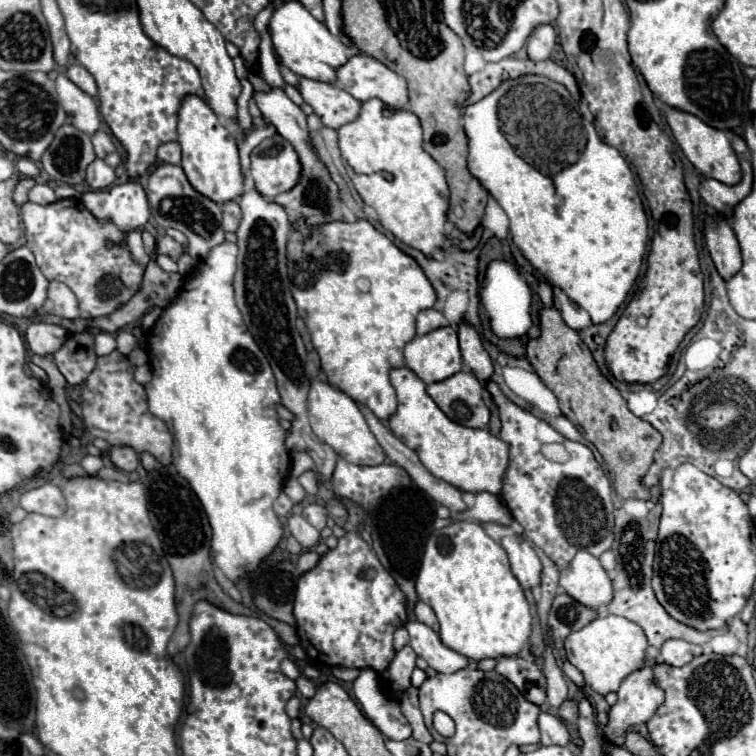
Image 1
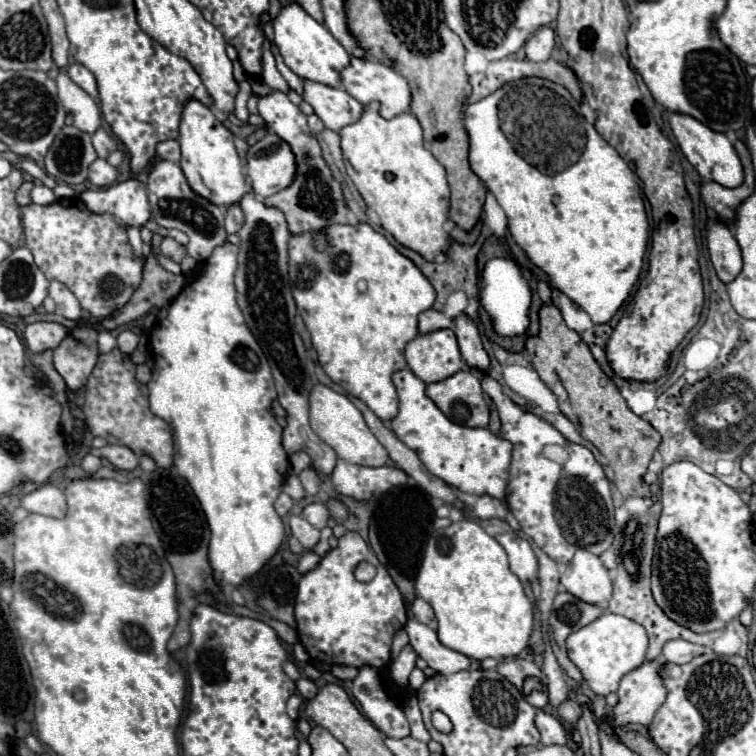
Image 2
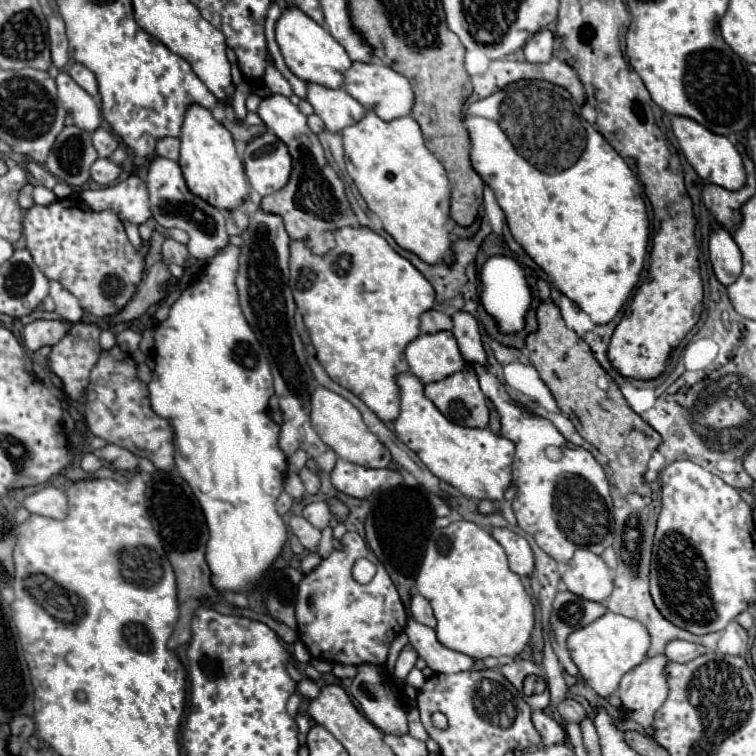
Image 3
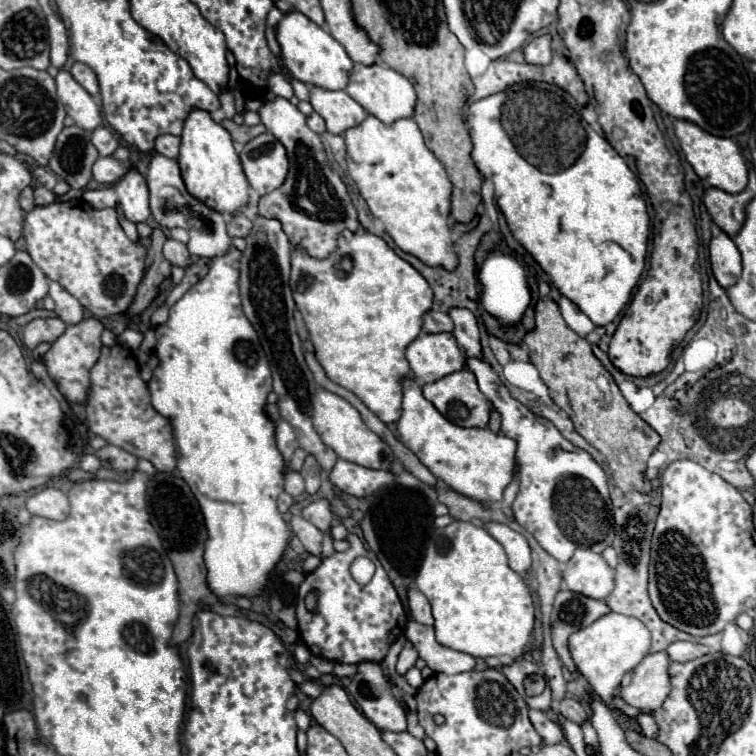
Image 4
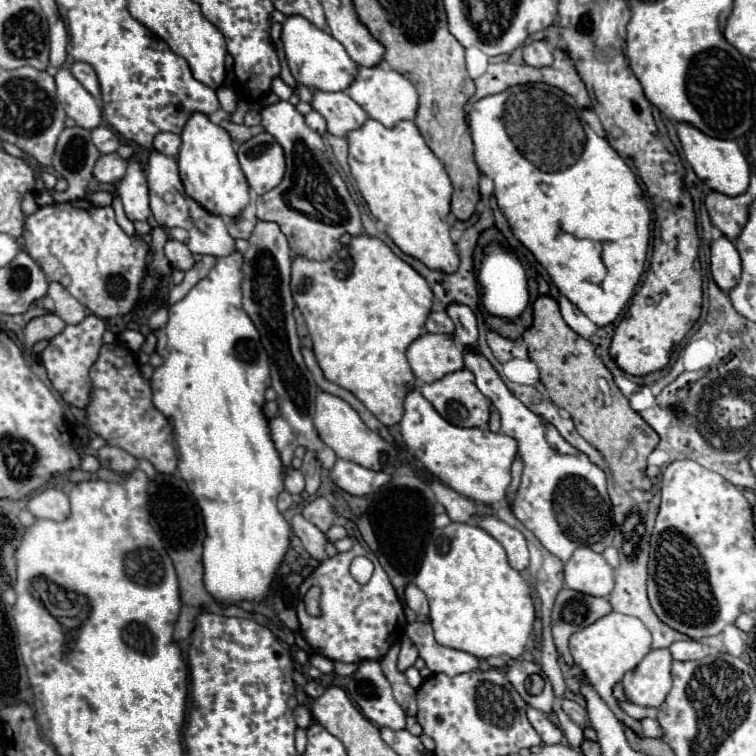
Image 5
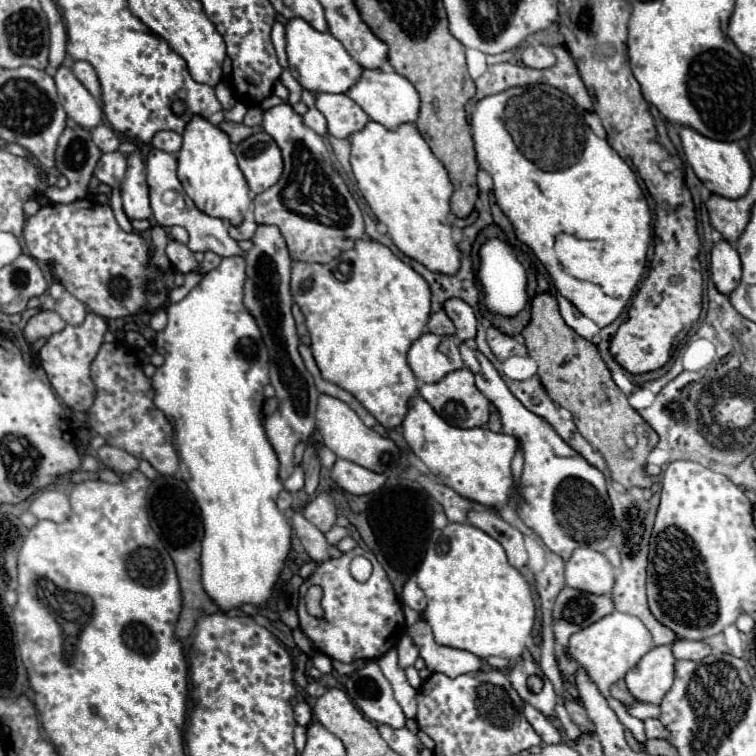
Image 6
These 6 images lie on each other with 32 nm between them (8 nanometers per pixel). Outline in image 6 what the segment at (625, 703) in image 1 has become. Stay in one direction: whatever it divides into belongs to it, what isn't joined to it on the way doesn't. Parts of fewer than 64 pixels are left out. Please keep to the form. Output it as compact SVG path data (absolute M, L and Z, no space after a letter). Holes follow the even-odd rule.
M670 646L652 648L636 668L626 674L628 690L640 702L660 704L674 680L674 654ZM646 720L644 726L648 738L668 738L668 730L660 724L660 720Z

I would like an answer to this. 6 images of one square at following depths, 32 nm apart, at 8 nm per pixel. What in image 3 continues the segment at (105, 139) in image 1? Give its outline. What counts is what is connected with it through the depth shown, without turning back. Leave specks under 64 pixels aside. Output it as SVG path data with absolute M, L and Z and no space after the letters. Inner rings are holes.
M96 128L96 130L92 132L92 144L94 144L94 148L96 148L96 152L98 152L100 158L108 158L108 156L118 148L116 136L110 134L110 132L104 130L104 128Z

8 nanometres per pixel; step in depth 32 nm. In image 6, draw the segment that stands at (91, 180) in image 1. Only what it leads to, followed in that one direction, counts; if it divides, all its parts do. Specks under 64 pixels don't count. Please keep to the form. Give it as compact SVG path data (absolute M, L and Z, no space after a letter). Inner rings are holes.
M110 152L110 154L102 154L96 170L94 170L94 176L102 182L102 184L108 184L112 188L112 194L110 194L110 206L114 210L114 216L116 216L116 222L120 224L122 230L126 232L132 232L132 226L126 218L126 214L122 212L122 200L120 200L120 184L124 180L124 174L126 174L126 156L122 152Z

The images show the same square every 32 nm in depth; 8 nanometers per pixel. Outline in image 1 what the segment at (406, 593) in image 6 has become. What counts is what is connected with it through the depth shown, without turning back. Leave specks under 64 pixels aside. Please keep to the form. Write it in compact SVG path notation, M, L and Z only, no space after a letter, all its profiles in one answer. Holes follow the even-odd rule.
M418 600L416 606L414 606L414 612L416 612L416 620L418 620L418 622L424 622L424 624L430 626L434 632L438 632L438 620L436 620L436 614L434 614L434 610L432 610L426 602Z

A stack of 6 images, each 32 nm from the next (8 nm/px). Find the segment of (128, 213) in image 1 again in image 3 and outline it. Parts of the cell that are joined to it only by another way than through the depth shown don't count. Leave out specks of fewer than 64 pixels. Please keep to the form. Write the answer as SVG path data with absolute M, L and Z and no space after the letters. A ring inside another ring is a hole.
M130 174L126 180L106 188L82 190L80 198L92 210L114 210L120 220L128 220L136 226L144 224L150 218L146 182L136 174Z

